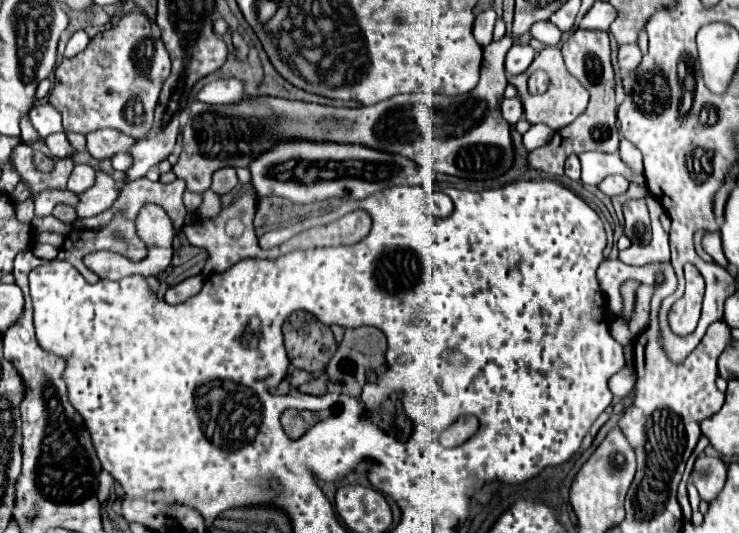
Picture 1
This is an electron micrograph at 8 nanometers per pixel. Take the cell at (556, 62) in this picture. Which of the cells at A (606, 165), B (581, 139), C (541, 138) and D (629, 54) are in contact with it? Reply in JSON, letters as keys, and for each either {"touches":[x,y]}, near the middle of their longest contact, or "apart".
{"A":"apart","B":{"touches":[579,82]},"C":{"touches":[545,124]},"D":"apart"}

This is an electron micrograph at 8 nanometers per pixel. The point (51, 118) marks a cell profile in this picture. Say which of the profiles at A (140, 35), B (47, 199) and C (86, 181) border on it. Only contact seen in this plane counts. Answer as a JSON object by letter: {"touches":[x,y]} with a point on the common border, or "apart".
{"A":{"touches":[58,113]},"B":"apart","C":"apart"}

